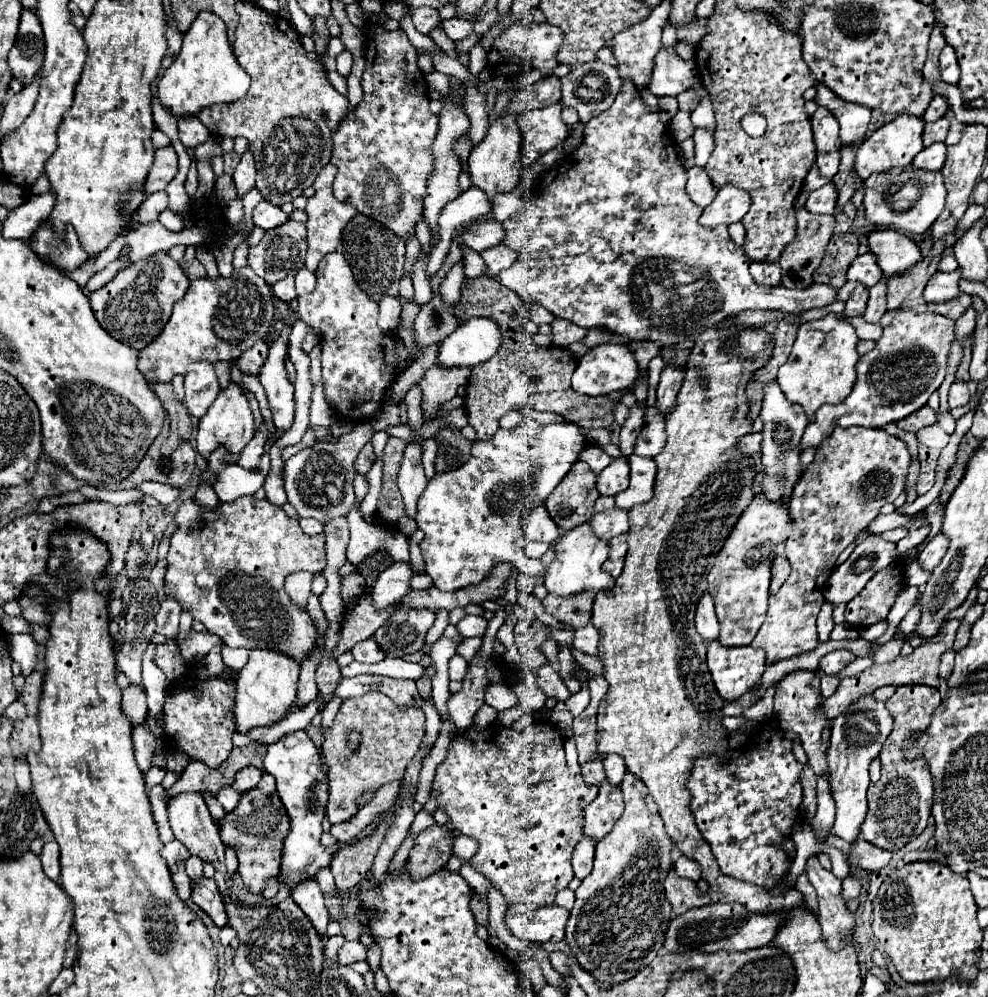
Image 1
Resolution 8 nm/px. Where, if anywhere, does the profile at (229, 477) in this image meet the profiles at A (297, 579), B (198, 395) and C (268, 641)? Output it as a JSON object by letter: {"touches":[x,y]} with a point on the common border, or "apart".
{"A":"apart","B":"apart","C":{"touches":[237,498]}}

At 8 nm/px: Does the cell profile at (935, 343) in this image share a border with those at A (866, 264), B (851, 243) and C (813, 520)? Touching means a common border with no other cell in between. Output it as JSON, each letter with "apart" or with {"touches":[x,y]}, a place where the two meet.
{"A":"apart","B":"apart","C":{"touches":[873,427]}}

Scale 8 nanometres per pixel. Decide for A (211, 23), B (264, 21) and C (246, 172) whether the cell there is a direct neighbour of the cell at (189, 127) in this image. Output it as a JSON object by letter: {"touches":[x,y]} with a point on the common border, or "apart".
{"A":{"touches":[187,115]},"B":{"touches":[204,124]},"C":"apart"}

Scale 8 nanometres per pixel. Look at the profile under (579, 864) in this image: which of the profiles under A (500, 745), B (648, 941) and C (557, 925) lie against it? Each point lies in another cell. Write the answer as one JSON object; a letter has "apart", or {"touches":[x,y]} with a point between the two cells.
{"A":{"touches":[571,855]},"B":{"touches":[593,861]},"C":"apart"}

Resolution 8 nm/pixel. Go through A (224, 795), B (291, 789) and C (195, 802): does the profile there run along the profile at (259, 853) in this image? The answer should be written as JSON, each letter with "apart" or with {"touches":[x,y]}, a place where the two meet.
{"A":{"touches":[235,805]},"B":{"touches":[287,814]},"C":{"touches":[221,839]}}

